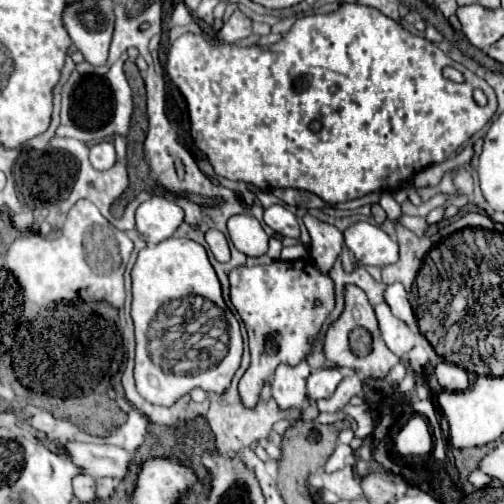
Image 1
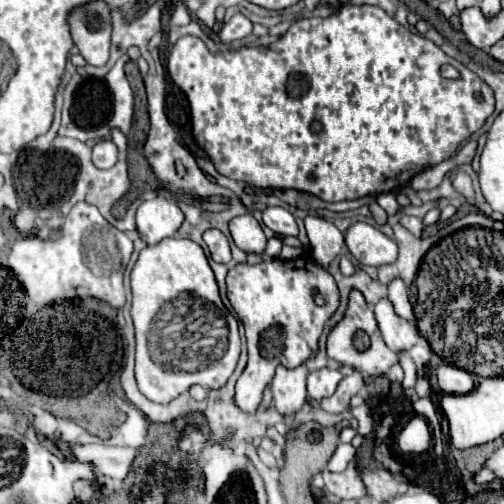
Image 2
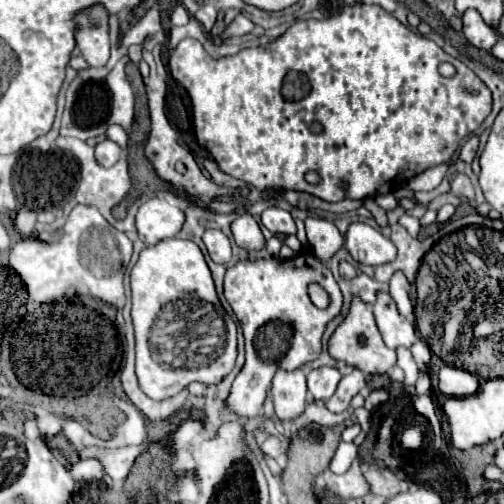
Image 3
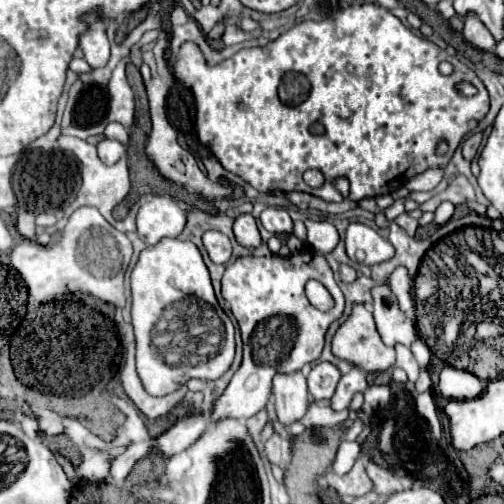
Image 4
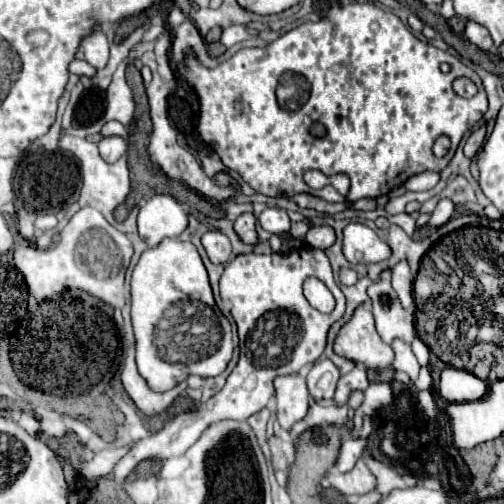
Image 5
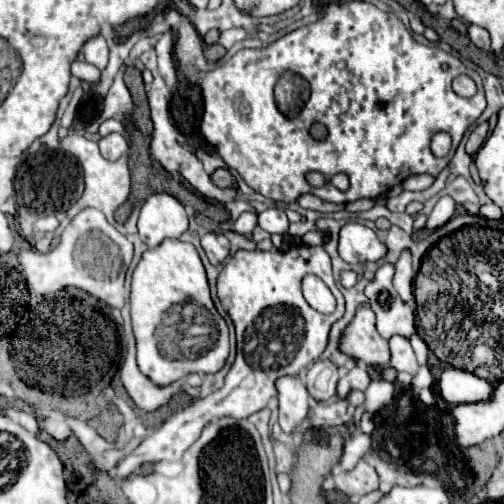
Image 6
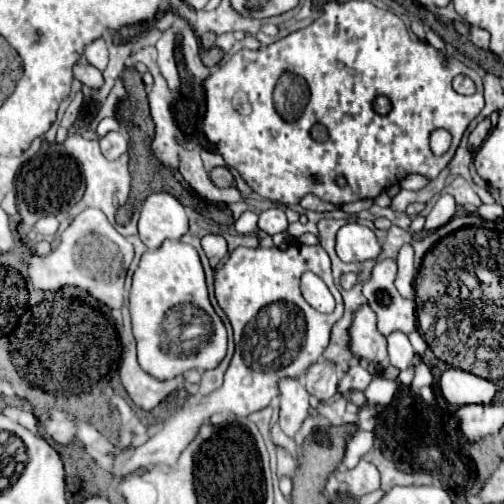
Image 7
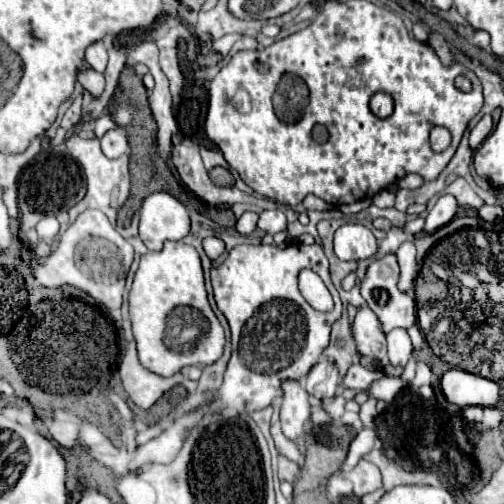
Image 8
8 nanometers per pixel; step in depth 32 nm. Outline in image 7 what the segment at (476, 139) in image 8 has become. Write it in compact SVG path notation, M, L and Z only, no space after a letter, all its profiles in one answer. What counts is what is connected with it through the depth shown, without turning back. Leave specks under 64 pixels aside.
M486 118L484 122L480 122L480 124L470 132L470 138L468 138L468 150L470 150L470 152L476 152L476 150L480 148L480 144L486 140L488 132L490 132L490 120Z

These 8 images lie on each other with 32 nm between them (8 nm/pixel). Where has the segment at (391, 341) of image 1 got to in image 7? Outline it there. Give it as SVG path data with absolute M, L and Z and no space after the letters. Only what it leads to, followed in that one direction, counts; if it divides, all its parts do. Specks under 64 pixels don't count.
M382 260L374 266L370 280L366 280L362 294L378 318L378 330L382 336L392 332L410 334L416 328L416 310L412 300L404 300L394 286L396 262Z

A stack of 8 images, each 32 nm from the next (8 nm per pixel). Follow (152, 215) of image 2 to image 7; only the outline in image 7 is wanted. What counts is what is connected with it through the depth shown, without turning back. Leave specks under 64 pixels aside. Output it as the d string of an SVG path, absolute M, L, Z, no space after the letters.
M150 194L140 210L140 240L148 248L158 248L164 240L178 240L188 232L188 216L184 206L170 194Z

